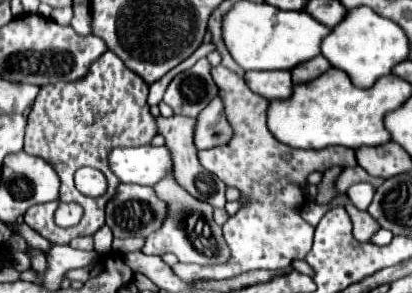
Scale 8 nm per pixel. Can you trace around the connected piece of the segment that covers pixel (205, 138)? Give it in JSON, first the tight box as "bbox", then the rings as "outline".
{"bbox":[195,96,233,149],"outline":[[[216,96],[197,117],[195,145],[197,149],[211,149],[229,143],[231,137],[233,137],[233,129],[225,117],[223,101]]]}

